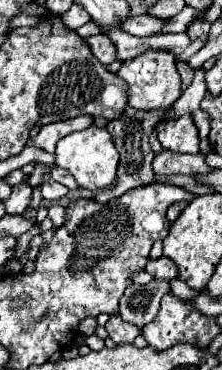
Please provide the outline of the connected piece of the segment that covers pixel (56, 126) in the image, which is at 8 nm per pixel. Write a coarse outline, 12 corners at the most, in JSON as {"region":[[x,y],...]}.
{"region":[[77,116],[47,124],[33,146],[55,152],[57,140],[85,130],[93,124],[91,116]]}

